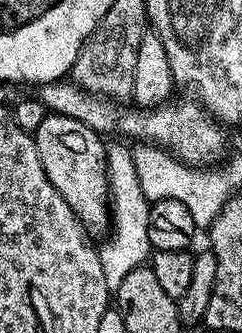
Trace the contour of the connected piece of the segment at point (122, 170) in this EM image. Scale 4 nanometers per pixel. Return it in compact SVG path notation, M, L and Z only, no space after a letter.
M112 143L107 146L107 173L112 207L112 230L106 239L108 242L100 247L99 259L107 286L115 290L132 271L140 268L150 259L152 253L151 241L148 238L150 202L141 190L134 155L129 146L127 148Z

